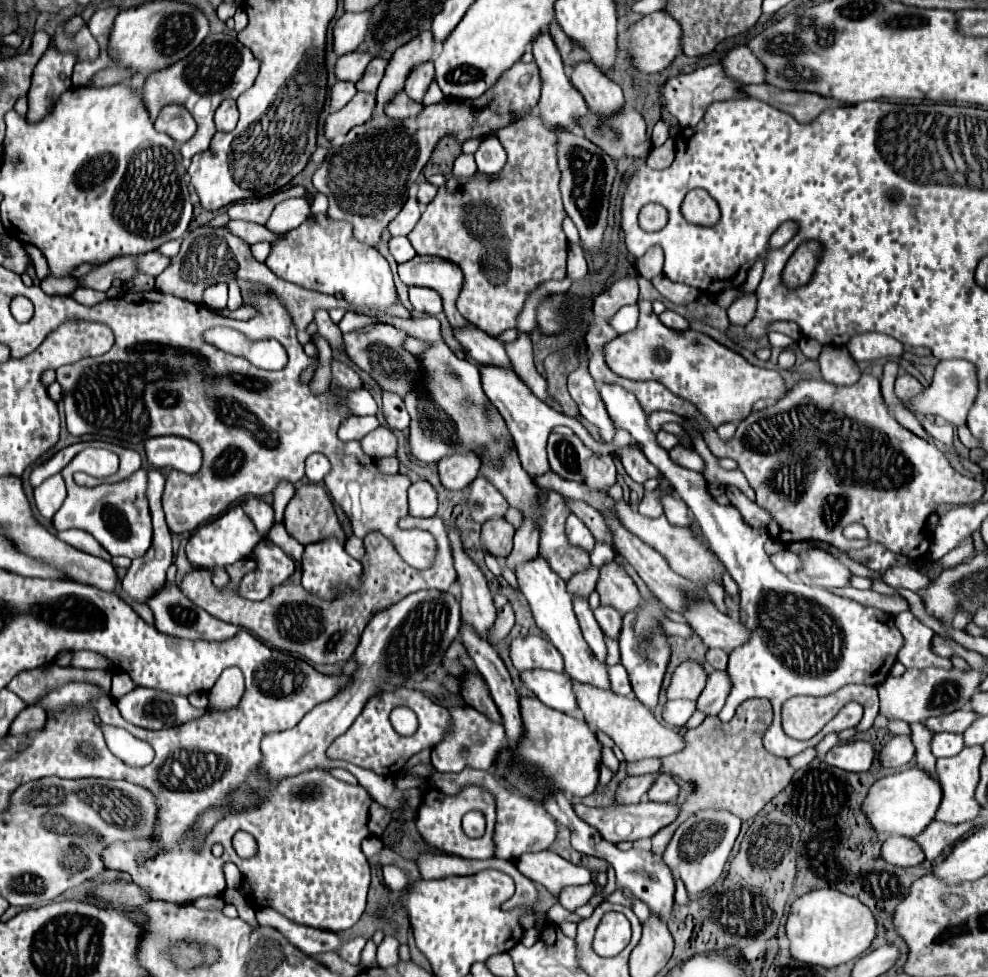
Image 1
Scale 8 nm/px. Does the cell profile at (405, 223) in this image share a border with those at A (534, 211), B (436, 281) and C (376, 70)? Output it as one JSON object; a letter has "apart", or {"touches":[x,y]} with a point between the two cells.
{"A":{"touches":[417,221]},"B":"apart","C":"apart"}

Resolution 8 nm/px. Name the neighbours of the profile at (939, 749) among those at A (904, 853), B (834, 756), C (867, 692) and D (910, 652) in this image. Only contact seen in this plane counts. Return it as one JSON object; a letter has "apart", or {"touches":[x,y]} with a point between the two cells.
{"A":"apart","B":"apart","C":"apart","D":"apart"}

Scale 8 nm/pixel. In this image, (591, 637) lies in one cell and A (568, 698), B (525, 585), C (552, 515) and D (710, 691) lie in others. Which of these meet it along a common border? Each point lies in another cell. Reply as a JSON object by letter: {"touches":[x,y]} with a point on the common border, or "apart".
{"A":"apart","B":{"touches":[582,634]},"C":"apart","D":"apart"}

